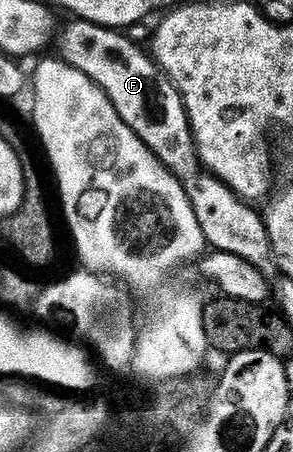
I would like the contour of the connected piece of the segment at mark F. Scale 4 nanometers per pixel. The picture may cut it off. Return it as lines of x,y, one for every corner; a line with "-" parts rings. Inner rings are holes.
79,19
59,30
59,56
70,67
82,71
108,96
120,118
136,132
152,154
167,167
168,172
184,186
184,193
192,205
194,215
202,227
205,242
217,253
229,253
261,271
274,265
272,244
264,232
259,212
237,197
227,185
205,171
192,138
192,124
180,98
180,90
164,76
159,65
144,53
123,32
91,25

